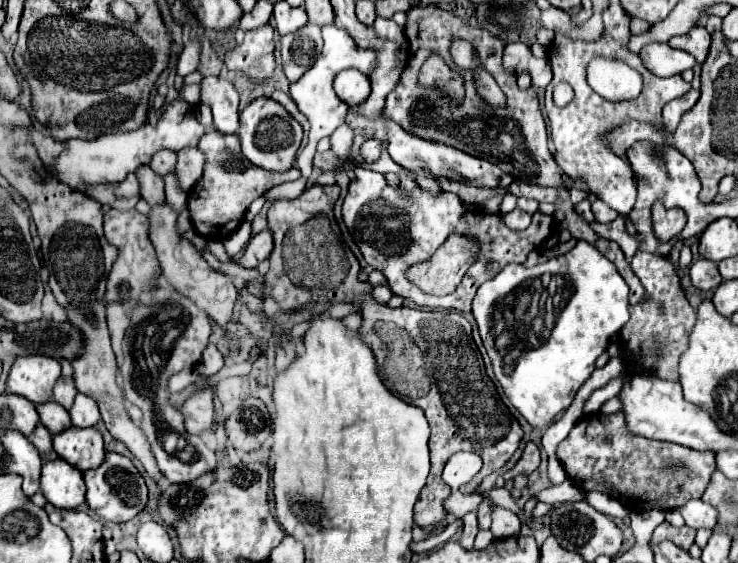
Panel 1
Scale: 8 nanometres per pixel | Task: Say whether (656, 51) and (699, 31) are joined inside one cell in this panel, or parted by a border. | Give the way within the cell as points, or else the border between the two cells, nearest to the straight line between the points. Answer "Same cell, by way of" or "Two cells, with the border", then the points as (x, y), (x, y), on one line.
Two cells, with the border (669, 43), (669, 46), (672, 46), (673, 48), (679, 50), (684, 50), (685, 52), (691, 54), (691, 56), (695, 58), (696, 63)

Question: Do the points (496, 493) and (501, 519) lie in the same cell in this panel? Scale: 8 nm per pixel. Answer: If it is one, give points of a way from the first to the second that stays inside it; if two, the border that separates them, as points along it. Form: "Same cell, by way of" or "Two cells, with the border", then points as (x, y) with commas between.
Two cells, with the border (493, 505), (501, 506), (506, 510), (511, 510), (512, 512), (515, 512), (516, 514), (522, 516)

